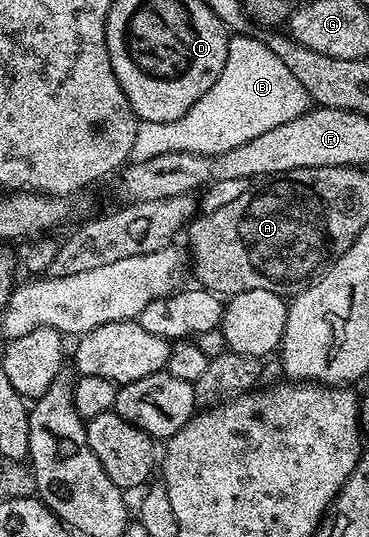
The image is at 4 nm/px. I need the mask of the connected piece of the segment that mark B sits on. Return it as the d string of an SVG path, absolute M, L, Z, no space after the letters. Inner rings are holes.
M234 34L227 45L223 73L215 77L215 85L211 85L183 117L166 123L138 122L132 158L143 163L176 151L190 151L196 155L227 153L227 149L255 141L259 133L267 133L267 129L275 129L275 125L295 121L295 117L310 107L307 90L260 37Z

